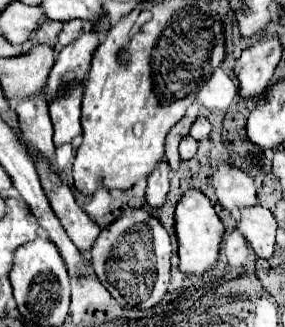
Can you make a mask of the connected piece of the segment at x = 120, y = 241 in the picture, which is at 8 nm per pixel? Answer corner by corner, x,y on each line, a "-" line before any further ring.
124,209
110,227
102,229
92,247
94,271
122,307
154,307
168,291
170,269
158,271
158,229
164,225
144,209

